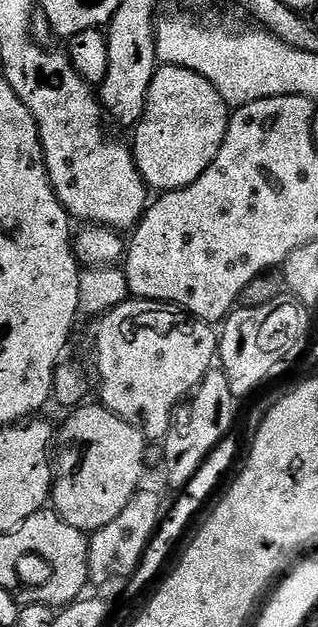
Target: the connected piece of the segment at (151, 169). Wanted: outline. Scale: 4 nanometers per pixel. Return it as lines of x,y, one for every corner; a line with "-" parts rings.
161,65
151,79
145,110
131,140
137,169
150,190
170,193
172,189
195,183
195,179
207,171
215,155
219,155
230,116
231,106
203,75
183,67

